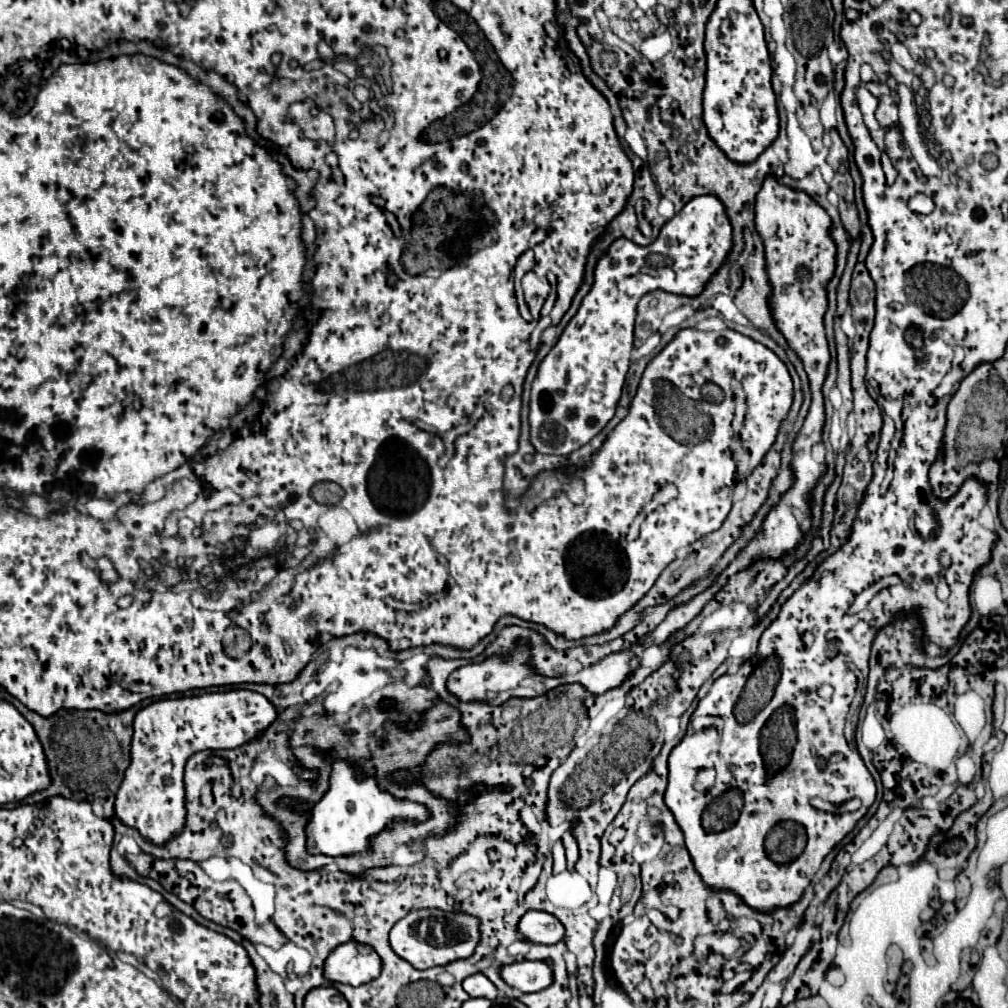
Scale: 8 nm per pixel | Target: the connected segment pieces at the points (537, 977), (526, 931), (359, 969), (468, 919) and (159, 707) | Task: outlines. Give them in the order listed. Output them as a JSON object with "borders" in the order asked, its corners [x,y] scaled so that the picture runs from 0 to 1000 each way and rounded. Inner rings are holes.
{"borders":[[[[511,953],[499,957],[495,967],[505,979],[517,985],[531,985],[547,977],[547,961],[539,953]]],[[[523,904],[513,916],[513,924],[519,932],[537,938],[549,938],[559,932],[559,918],[539,904]]],[[[340,936],[328,943],[320,957],[320,969],[344,977],[360,977],[378,965],[376,947],[360,936]]],[[[408,902],[390,918],[386,926],[386,938],[412,961],[428,961],[434,957],[443,957],[451,951],[465,949],[475,934],[473,918],[475,914],[471,914],[471,910],[457,904],[441,906],[436,902]]],[[[247,684],[160,693],[142,701],[132,717],[130,759],[114,788],[116,813],[126,820],[136,822],[148,836],[164,838],[184,822],[186,814],[182,781],[184,755],[191,747],[203,743],[235,743],[259,731],[273,713],[275,703],[271,697]]]]}

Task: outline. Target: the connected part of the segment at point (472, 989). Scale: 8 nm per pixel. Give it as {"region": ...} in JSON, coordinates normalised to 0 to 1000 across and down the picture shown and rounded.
{"region":[[[477,965],[467,967],[459,973],[459,981],[465,989],[481,989],[481,991],[491,991],[493,989],[493,981],[491,977]]]}

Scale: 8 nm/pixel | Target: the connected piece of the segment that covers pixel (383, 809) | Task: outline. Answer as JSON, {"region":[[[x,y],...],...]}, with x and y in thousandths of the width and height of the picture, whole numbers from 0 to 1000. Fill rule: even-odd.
{"region":[[[342,755],[330,757],[326,787],[311,801],[305,830],[313,838],[313,846],[324,846],[328,850],[358,846],[364,842],[366,830],[376,826],[388,813],[410,813],[412,816],[424,813],[424,803],[408,795],[394,795],[386,787],[378,787],[372,773],[354,773],[352,765]]]}

